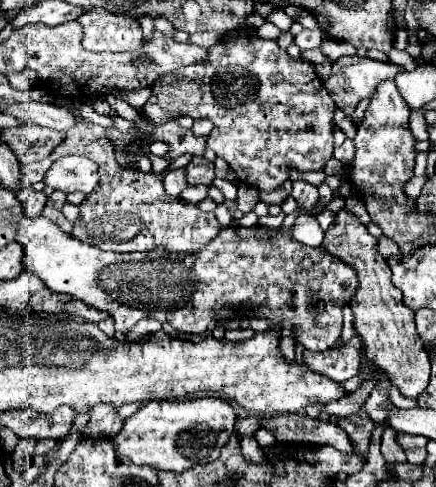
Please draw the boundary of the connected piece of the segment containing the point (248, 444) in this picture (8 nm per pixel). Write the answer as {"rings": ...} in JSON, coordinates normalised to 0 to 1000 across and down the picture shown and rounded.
{"rings":[[[585,897],[557,899],[550,908],[550,926],[562,938],[569,938],[585,951],[601,949],[601,943],[606,940],[606,930]]]}

